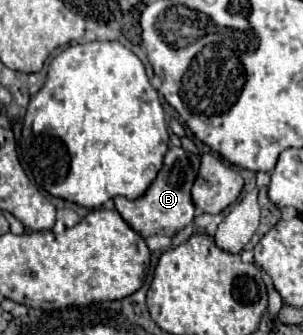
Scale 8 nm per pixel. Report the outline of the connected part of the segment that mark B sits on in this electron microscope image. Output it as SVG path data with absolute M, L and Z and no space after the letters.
M172 146L166 152L164 166L158 172L156 180L152 182L152 186L148 188L148 192L138 200L128 200L124 196L114 198L116 210L144 238L152 236L152 234L172 236L172 220L174 220L174 234L176 234L182 228L186 228L194 218L194 204L190 200L190 188L194 184L194 178L196 178L196 164L192 162L192 154L186 152L182 146L178 146L178 148Z

